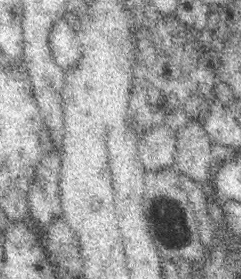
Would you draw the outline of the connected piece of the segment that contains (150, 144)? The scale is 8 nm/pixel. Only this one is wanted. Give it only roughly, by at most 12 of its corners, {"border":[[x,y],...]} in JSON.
{"border":[[165,124],[138,132],[144,172],[173,166],[179,131]]}

